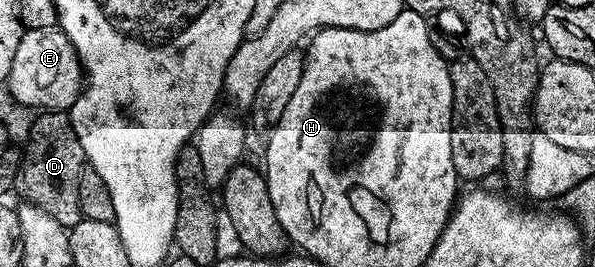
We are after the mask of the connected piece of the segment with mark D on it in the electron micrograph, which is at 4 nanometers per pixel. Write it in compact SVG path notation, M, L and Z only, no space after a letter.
M42 111L30 125L18 163L17 192L22 192L21 200L27 205L40 207L40 211L52 215L56 223L64 226L80 223L84 218L80 211L80 175L87 168L84 147L76 139L74 122L66 111Z

